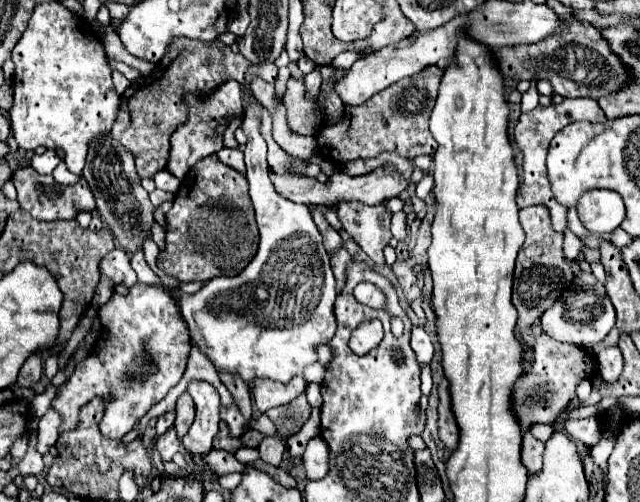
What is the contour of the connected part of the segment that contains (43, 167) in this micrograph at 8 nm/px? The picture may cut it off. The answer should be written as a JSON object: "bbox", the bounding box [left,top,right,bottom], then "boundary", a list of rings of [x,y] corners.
{"bbox":[27,149,63,175],"boundary":[[[47,149],[43,155],[37,155],[37,163],[35,163],[33,159],[29,159],[27,163],[29,163],[31,167],[35,167],[35,169],[37,169],[37,173],[51,175],[51,173],[53,173],[53,169],[55,169],[61,161],[63,161],[63,159],[59,159],[59,157],[55,155],[55,151]]]}

